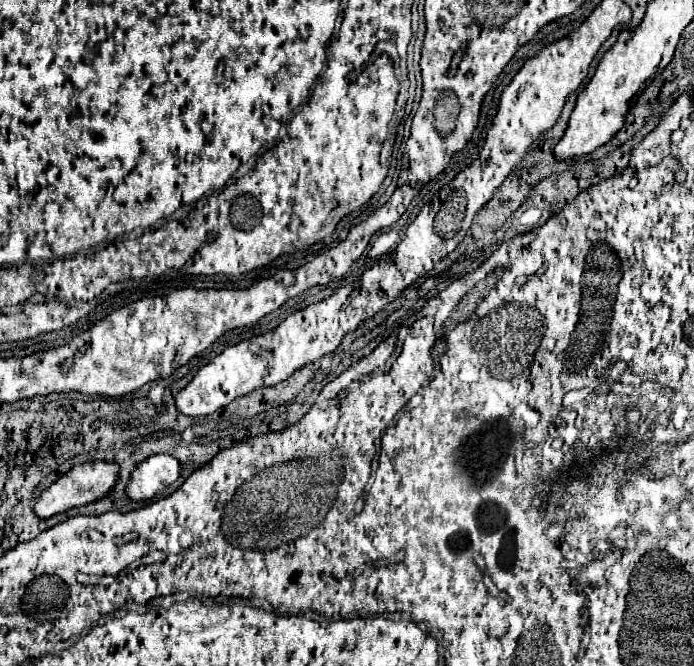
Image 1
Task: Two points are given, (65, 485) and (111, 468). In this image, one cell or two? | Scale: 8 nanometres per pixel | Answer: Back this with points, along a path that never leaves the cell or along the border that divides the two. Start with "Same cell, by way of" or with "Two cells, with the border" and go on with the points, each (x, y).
Same cell, by way of (79, 482)

